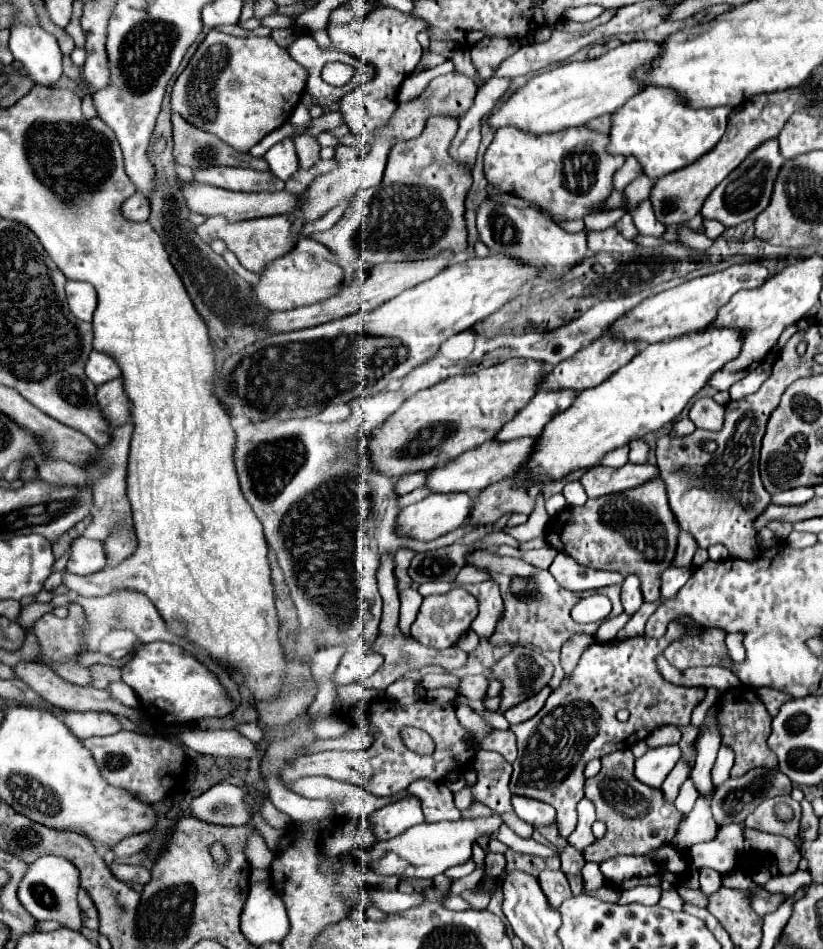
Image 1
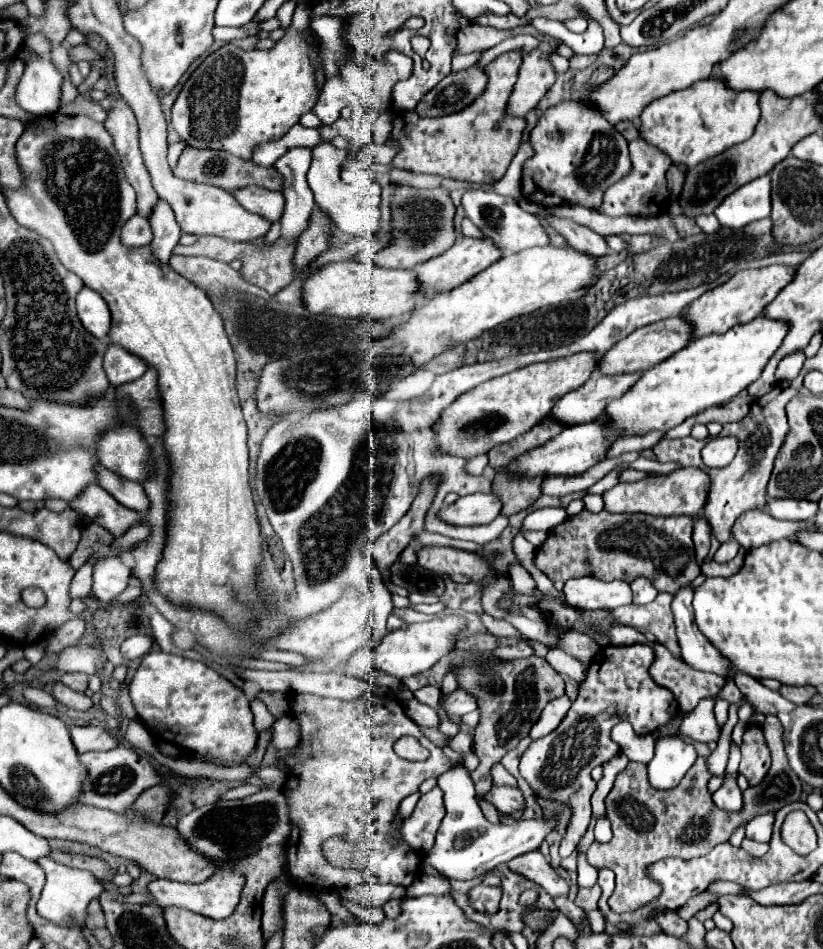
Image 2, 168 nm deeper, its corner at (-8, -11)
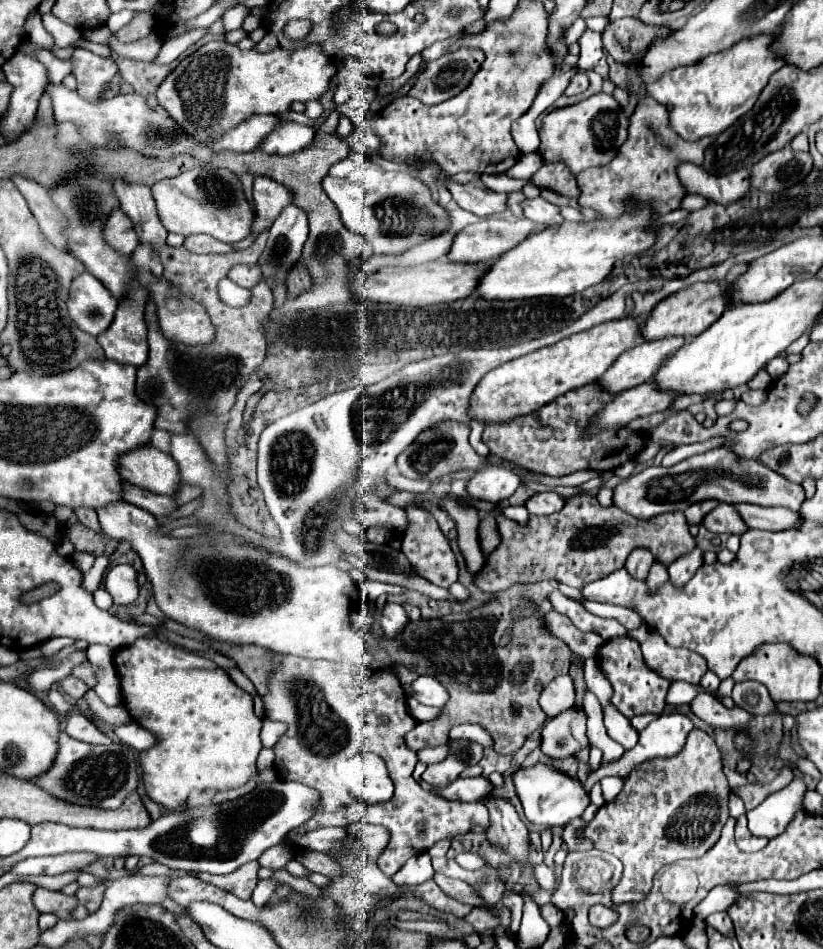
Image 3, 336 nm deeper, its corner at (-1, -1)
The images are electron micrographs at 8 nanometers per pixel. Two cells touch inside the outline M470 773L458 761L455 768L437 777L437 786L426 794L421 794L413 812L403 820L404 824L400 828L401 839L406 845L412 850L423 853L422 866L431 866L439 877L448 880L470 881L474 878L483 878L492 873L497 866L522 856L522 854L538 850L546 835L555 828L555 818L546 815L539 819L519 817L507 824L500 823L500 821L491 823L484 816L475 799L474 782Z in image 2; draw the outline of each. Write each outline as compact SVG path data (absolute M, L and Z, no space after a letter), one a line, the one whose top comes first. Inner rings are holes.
M458 761L455 768L436 778L437 786L443 790L446 814L436 831L434 845L423 853L422 866L431 866L439 877L448 880L470 881L483 878L497 866L538 850L546 835L555 828L555 818L546 815L539 819L519 817L507 824L500 821L491 823L475 799L474 782L470 773Z
M439 786L421 794L413 812L403 820L401 839L412 850L425 853L434 845L436 831L446 814L443 790Z

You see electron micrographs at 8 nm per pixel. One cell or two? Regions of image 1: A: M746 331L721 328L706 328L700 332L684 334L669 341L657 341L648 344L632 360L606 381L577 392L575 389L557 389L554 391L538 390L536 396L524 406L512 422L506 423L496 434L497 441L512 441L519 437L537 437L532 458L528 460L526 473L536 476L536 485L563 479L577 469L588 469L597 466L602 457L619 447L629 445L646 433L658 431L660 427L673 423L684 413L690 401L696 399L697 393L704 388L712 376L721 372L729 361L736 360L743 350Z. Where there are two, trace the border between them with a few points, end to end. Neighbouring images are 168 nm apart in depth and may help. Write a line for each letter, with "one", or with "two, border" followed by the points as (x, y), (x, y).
A: two, border (579, 392), (571, 404), (562, 412), (559, 412), (536, 436)

